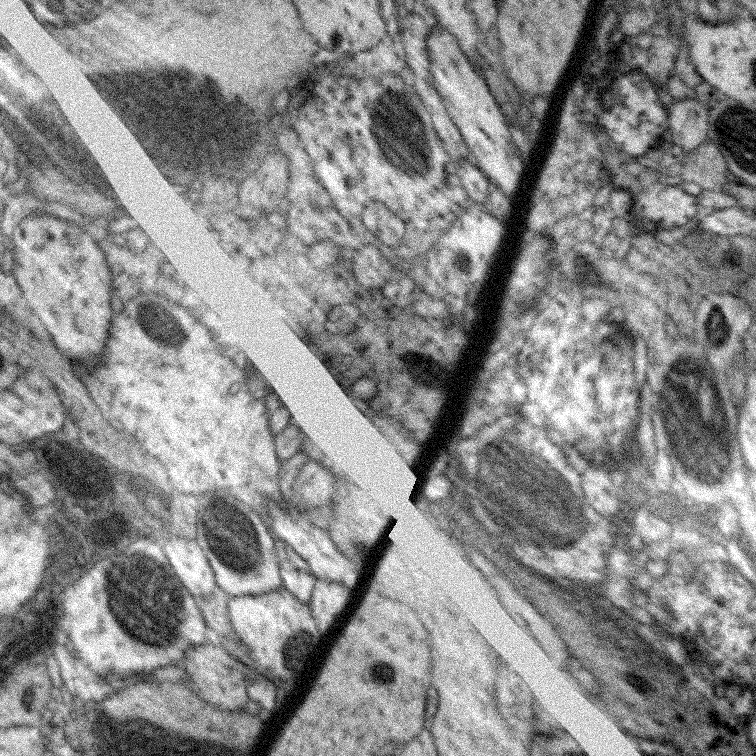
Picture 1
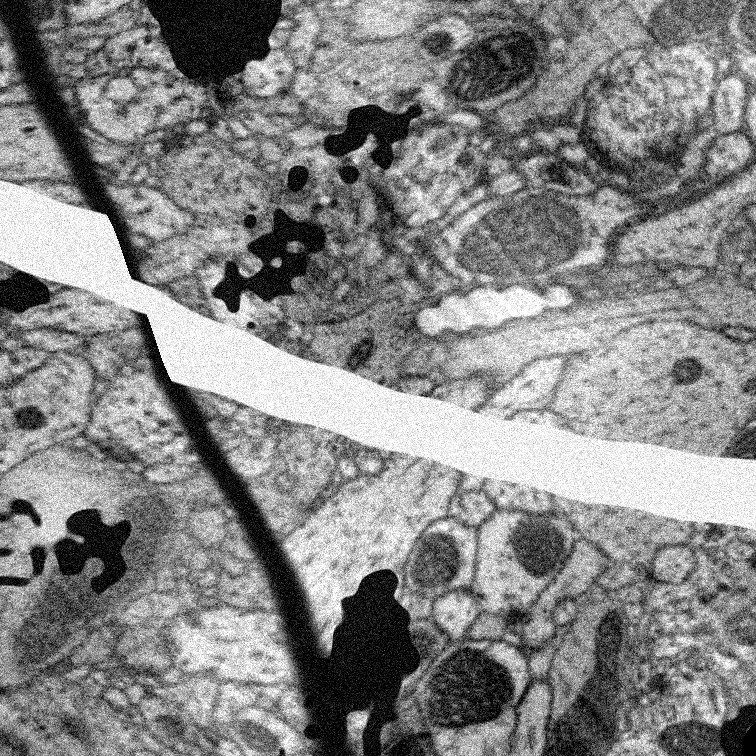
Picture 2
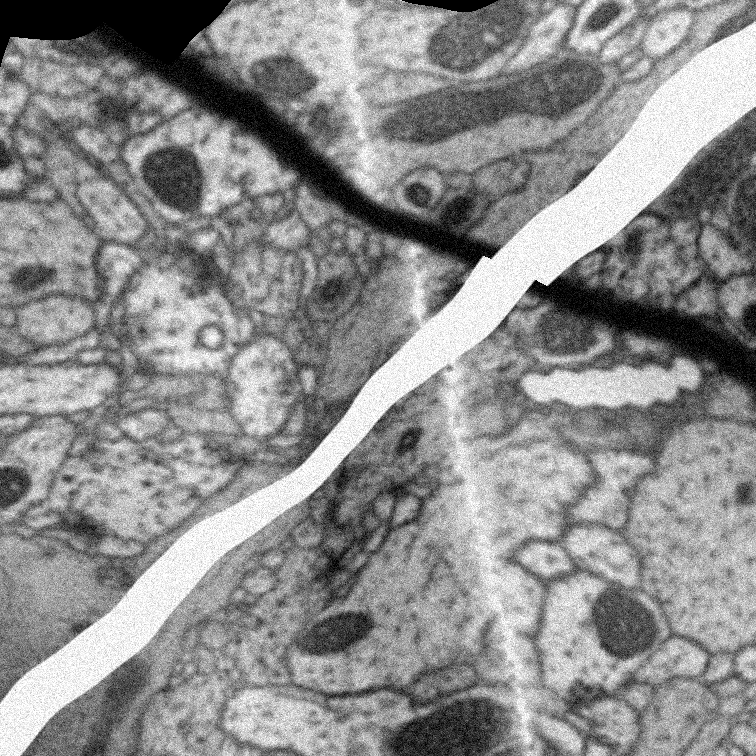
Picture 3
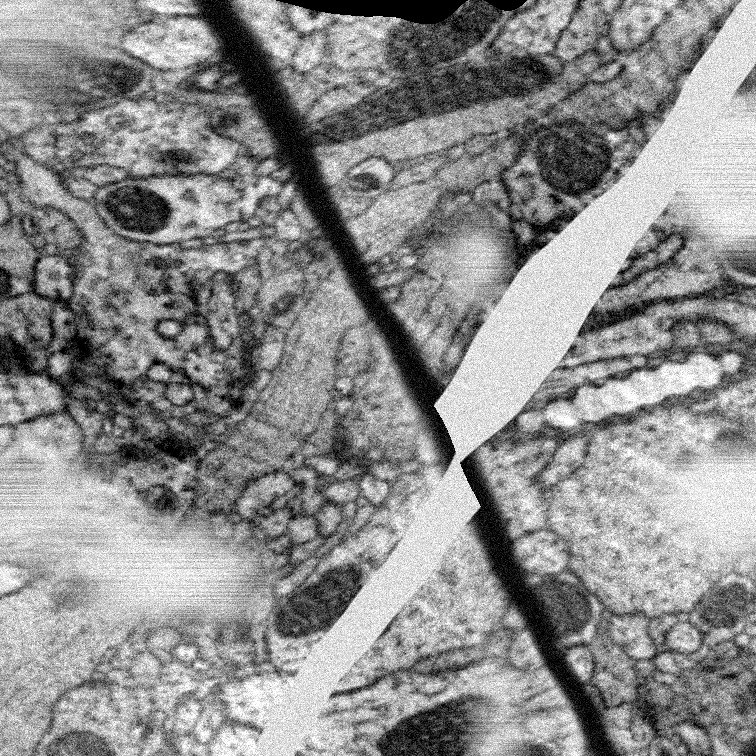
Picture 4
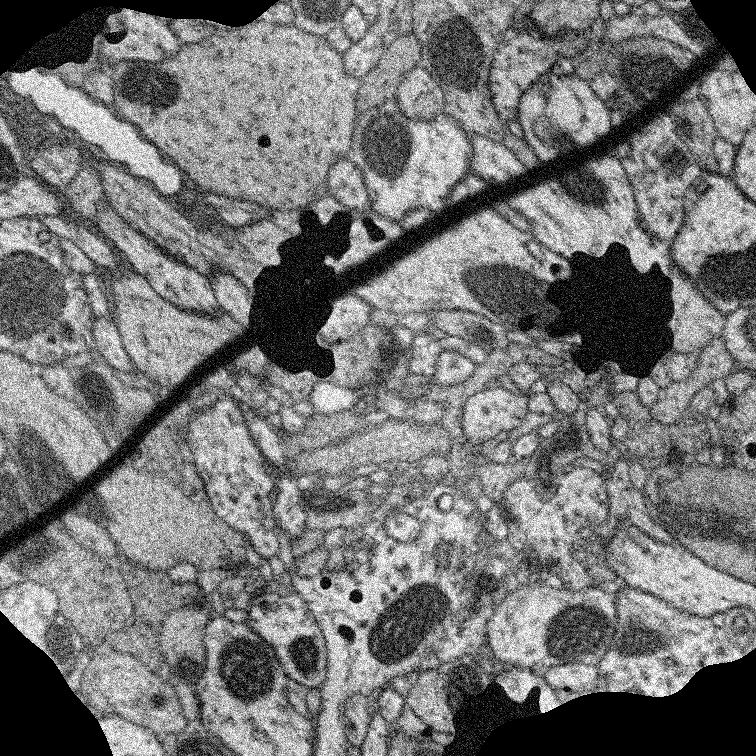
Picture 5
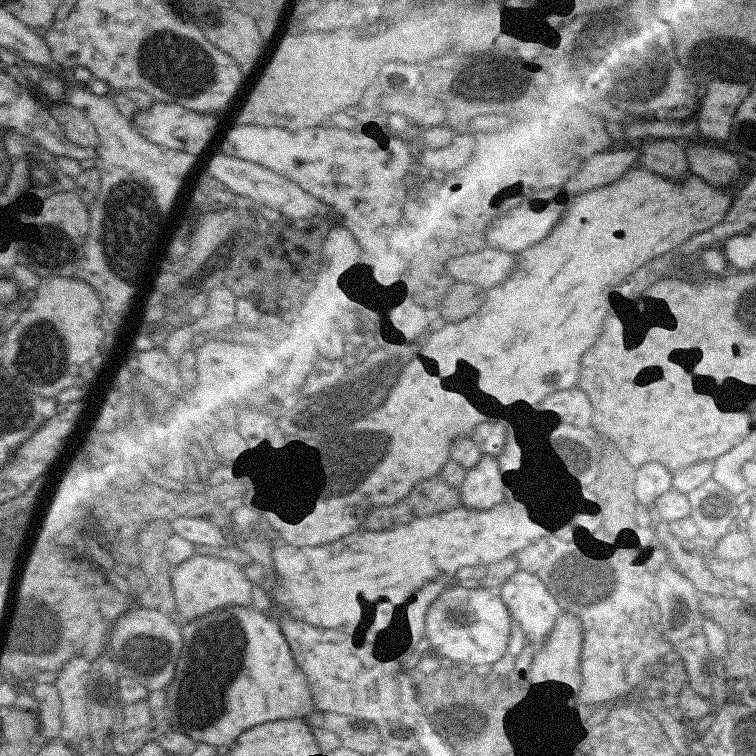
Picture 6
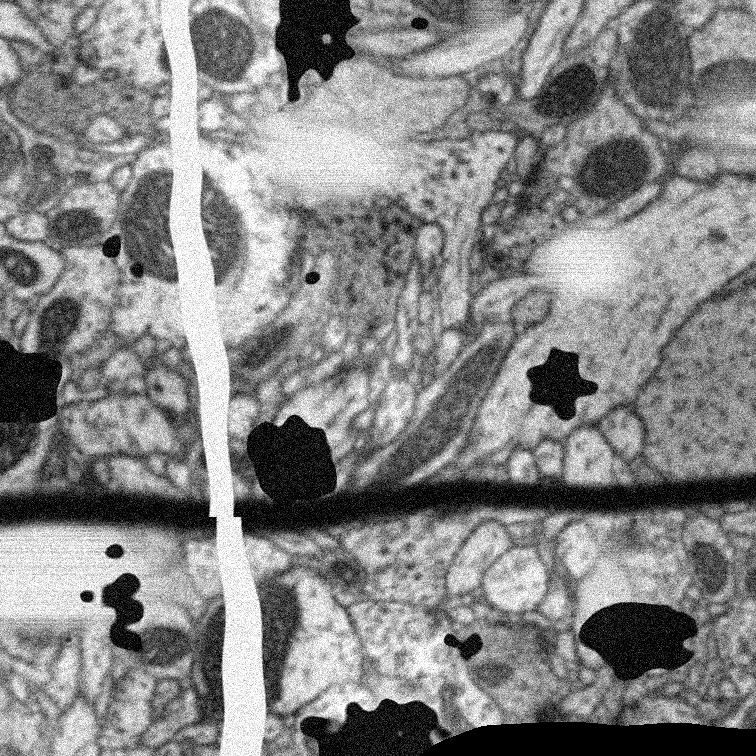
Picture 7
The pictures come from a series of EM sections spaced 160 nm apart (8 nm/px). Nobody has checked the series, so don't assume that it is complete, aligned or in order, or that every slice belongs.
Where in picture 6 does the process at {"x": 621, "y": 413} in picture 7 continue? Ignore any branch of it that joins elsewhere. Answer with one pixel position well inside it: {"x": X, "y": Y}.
{"x": 572, "y": 407}

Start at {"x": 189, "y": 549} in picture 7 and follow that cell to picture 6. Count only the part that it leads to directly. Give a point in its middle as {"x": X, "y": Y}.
{"x": 204, "y": 585}

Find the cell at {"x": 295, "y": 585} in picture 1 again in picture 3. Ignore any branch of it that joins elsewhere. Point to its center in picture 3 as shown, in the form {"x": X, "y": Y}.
{"x": 546, "y": 560}

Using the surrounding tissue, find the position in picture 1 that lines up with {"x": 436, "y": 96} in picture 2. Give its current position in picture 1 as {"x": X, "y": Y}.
{"x": 653, "y": 349}

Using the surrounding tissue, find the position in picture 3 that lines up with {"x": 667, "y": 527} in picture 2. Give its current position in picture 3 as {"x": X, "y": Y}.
{"x": 754, "y": 630}

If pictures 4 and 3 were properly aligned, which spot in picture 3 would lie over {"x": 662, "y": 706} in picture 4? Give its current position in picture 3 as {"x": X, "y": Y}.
{"x": 727, "y": 727}

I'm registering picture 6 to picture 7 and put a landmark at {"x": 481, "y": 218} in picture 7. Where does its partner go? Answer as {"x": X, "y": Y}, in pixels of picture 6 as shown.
{"x": 395, "y": 215}

